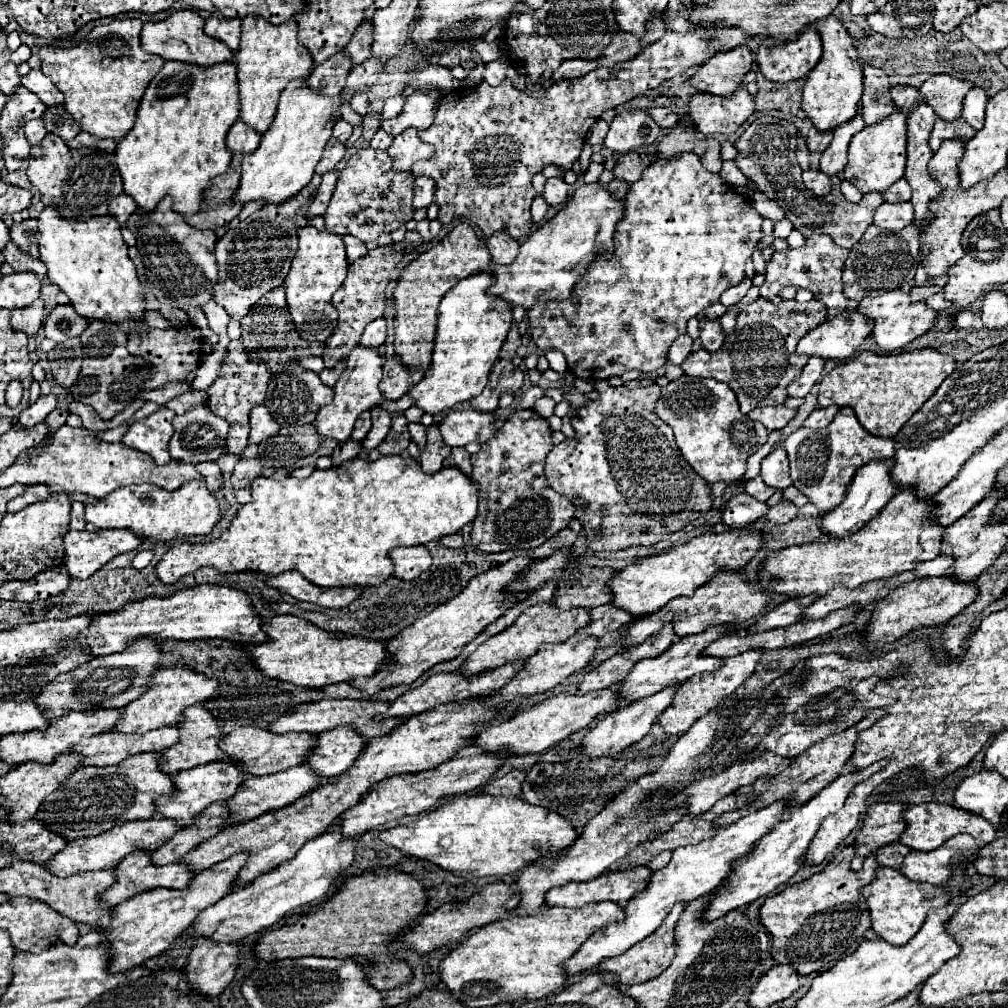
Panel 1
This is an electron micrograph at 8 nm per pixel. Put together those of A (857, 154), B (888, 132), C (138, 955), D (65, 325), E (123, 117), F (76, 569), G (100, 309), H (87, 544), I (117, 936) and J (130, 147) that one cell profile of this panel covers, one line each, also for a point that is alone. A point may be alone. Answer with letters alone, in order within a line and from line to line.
A B
C I
D
E
F H
G
J

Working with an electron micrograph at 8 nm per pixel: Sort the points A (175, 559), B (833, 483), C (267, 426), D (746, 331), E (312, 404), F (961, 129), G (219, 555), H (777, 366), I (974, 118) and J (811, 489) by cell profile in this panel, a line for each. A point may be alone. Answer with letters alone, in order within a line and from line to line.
A G
B J
C
D H
E
F
I

